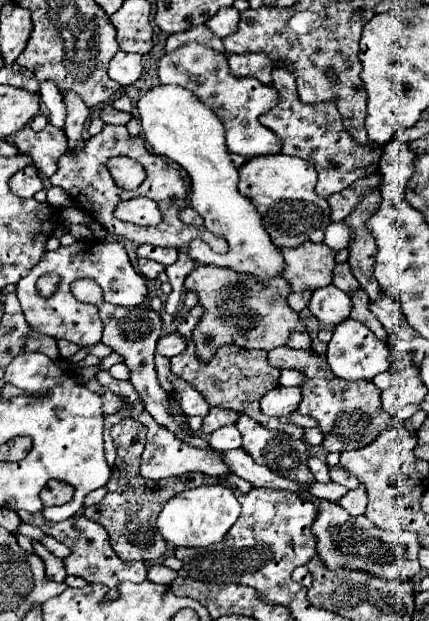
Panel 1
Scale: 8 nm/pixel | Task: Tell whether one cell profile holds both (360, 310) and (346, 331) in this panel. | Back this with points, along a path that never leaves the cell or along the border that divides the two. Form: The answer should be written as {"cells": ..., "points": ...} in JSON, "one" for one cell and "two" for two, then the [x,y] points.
{"cells":"two","points":[[350,317],[367,326],[383,342],[389,343]]}

